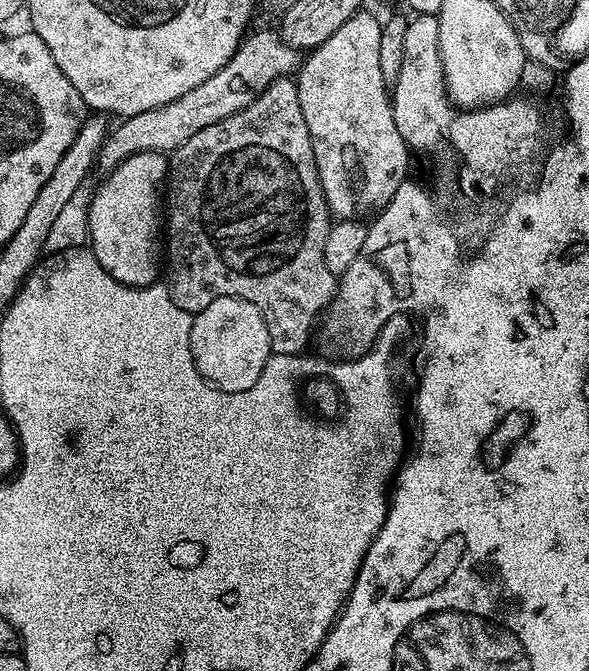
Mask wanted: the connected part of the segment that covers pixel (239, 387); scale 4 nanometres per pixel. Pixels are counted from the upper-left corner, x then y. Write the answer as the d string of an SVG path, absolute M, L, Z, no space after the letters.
M223 296L193 315L190 350L195 368L204 380L228 393L250 390L272 355L269 331L261 311L252 302L237 296Z

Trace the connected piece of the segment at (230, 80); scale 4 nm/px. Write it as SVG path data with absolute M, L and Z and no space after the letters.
M279 31L254 32L245 35L234 58L230 58L218 74L194 86L194 90L182 94L182 98L174 98L174 102L166 102L166 106L158 106L154 110L142 110L142 114L123 117L117 123L120 125L109 131L104 145L100 147L98 168L101 168L101 173L111 172L126 158L139 152L175 152L182 142L190 142L198 130L206 130L206 126L214 126L214 122L222 122L222 118L230 118L230 114L238 114L238 110L250 106L250 102L254 102L273 82L291 77L299 69L301 49L291 48Z

